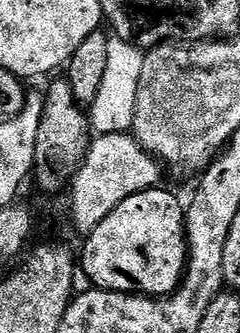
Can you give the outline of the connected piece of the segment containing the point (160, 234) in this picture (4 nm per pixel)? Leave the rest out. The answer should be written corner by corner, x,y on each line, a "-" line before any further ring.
165,187
149,188
140,194
132,194
100,226
96,226
85,237
86,245
80,252
80,268
86,271
86,276
91,280
95,289
103,292
128,292
143,296
171,296
183,276
186,274
186,261
188,249
186,247
186,213
183,201
178,201
170,192
165,192

